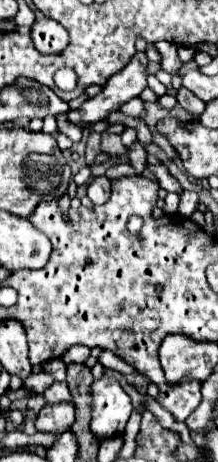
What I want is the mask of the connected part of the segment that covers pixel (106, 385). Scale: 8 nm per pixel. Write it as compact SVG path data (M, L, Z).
M99 378L91 386L93 394L93 418L91 432L101 438L109 438L117 432L123 432L133 404L127 392L115 378Z

